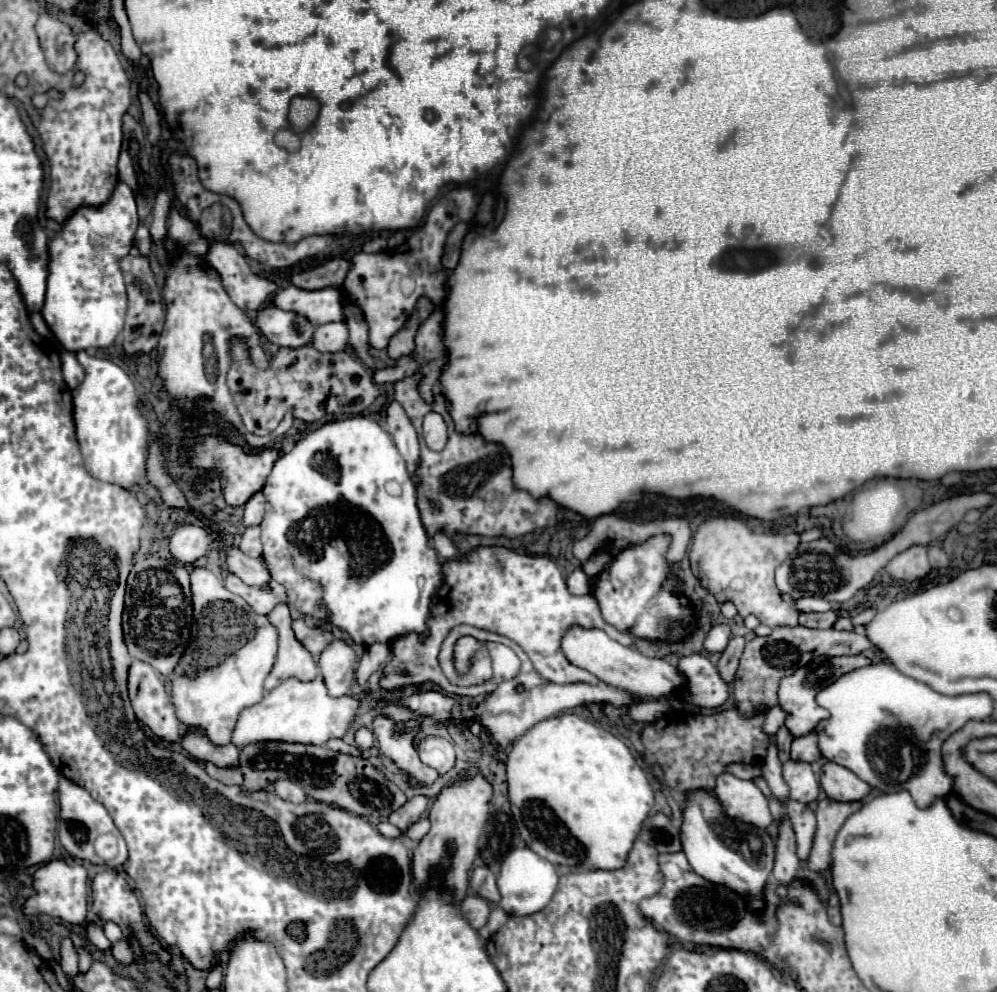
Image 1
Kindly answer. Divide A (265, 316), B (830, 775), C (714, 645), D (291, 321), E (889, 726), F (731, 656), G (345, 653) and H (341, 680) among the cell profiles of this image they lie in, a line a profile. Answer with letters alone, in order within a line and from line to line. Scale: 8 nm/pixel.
A D
B
C
E
F
G H

